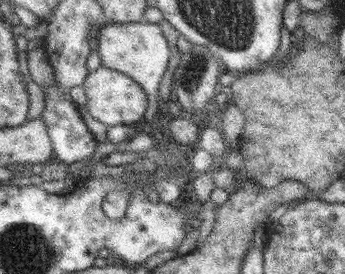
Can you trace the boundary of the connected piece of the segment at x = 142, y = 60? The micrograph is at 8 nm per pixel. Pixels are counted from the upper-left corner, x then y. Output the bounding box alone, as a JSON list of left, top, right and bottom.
[95,21,170,118]

